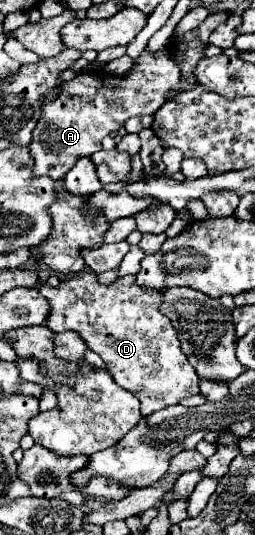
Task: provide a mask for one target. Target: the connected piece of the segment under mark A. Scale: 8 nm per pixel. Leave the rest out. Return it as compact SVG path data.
M147 49L135 59L133 69L125 75L111 75L103 69L95 69L95 71L83 71L79 75L75 75L71 81L61 83L57 87L57 95L53 99L45 99L45 103L41 103L43 111L41 111L41 119L37 121L37 127L33 129L33 141L29 145L31 155L35 159L33 165L33 173L35 175L47 175L55 181L63 179L67 175L69 169L73 169L73 165L77 163L77 159L81 157L89 157L95 151L101 149L101 139L119 131L119 127L123 127L123 123L129 117L135 115L153 115L167 99L167 93L181 81L181 69L177 69L177 63L173 63L173 59L169 59L169 53L165 49L157 51L157 53L149 53Z

